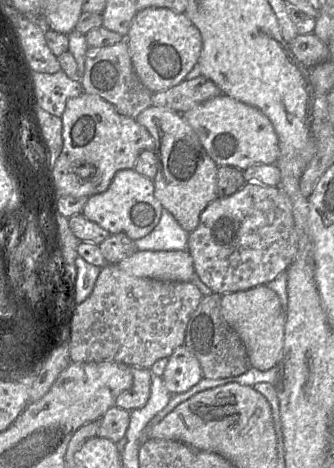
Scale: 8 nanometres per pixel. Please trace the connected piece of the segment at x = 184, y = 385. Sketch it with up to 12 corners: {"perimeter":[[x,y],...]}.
{"perimeter":[[184,344],[162,375],[172,395],[202,378],[198,359]]}

